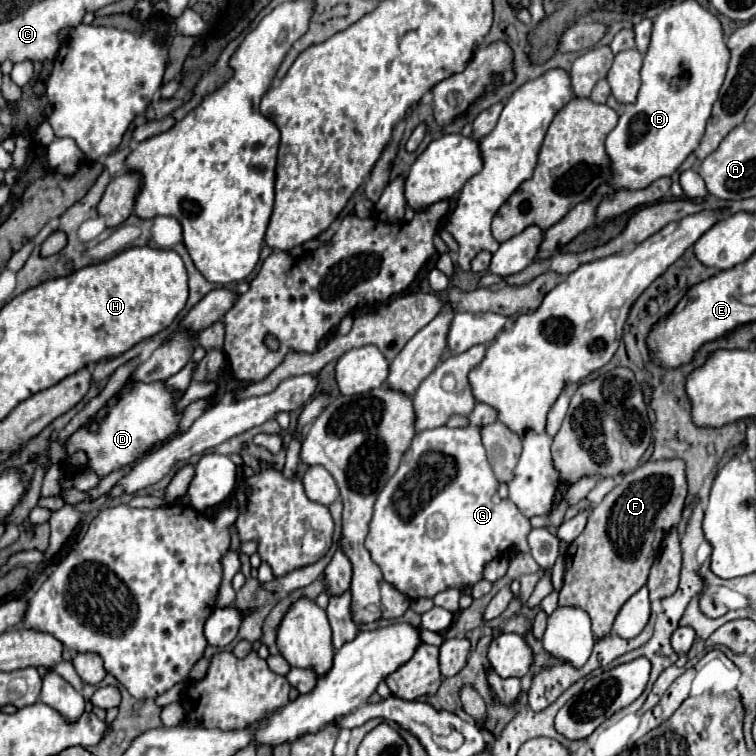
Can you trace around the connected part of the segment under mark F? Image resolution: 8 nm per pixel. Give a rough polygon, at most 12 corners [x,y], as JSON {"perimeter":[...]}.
{"perimeter":[[686,462],[626,474],[566,550],[558,606],[596,640],[638,592],[688,496]]}

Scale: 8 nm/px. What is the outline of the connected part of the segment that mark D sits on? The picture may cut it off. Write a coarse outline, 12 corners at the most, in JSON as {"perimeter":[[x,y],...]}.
{"perimeter":[[162,382],[126,384],[64,448],[100,478],[172,436]]}

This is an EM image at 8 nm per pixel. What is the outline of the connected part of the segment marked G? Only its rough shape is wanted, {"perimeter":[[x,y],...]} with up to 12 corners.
{"perimeter":[[464,428],[418,432],[366,536],[410,600],[468,588],[530,522]]}

